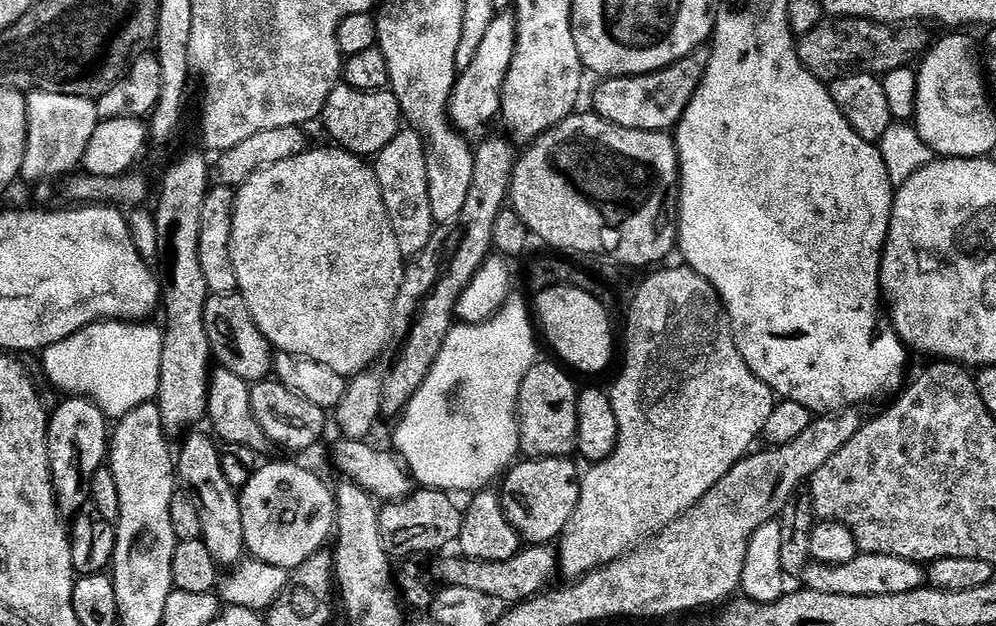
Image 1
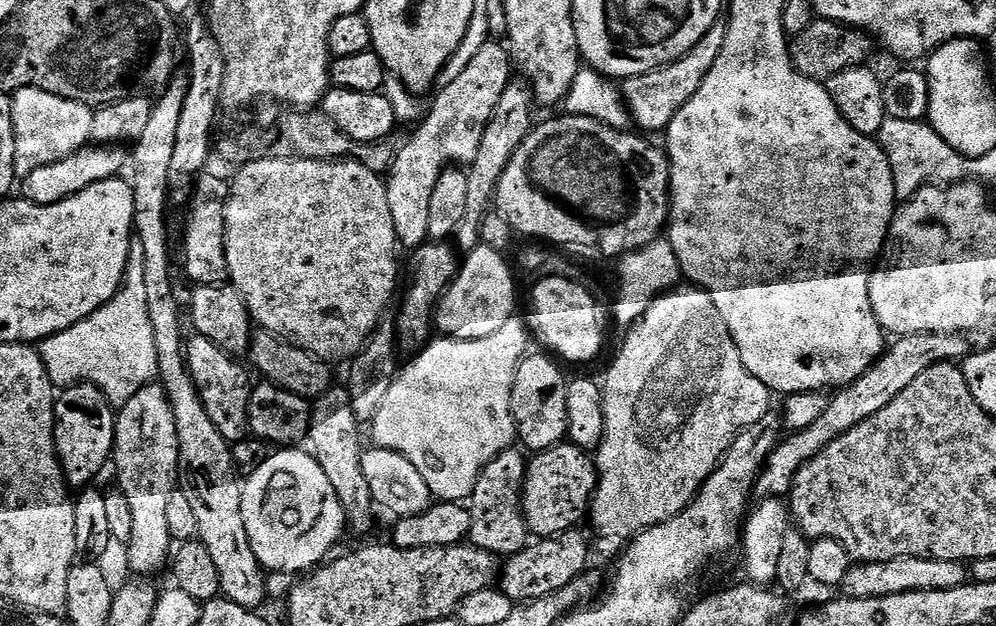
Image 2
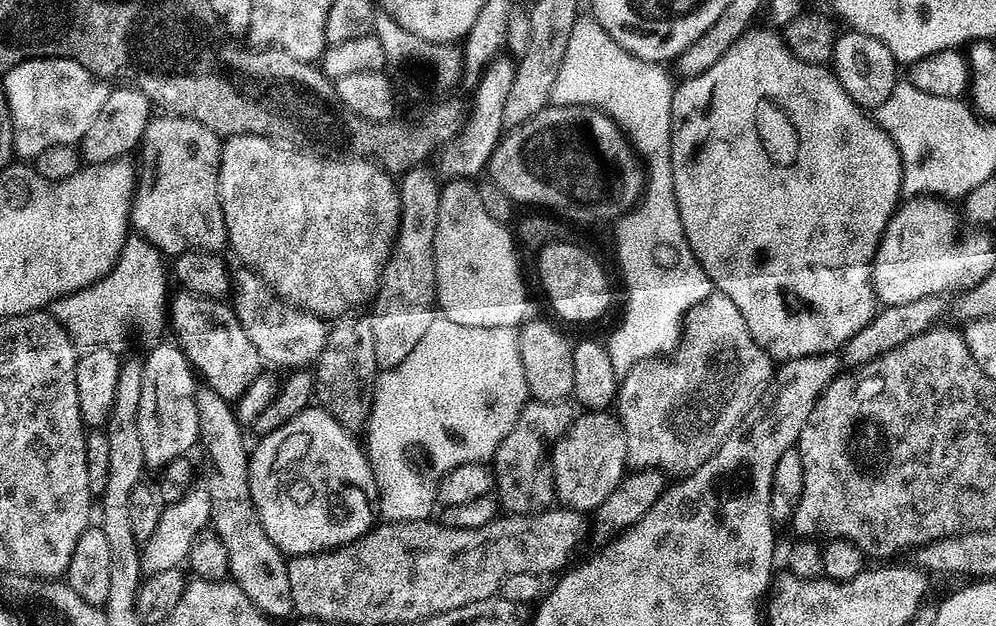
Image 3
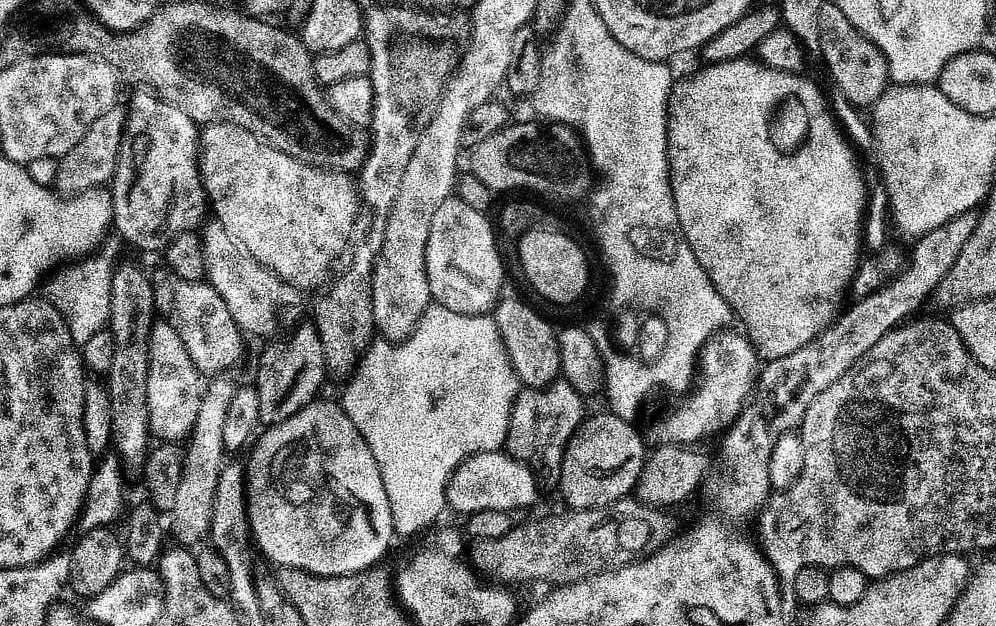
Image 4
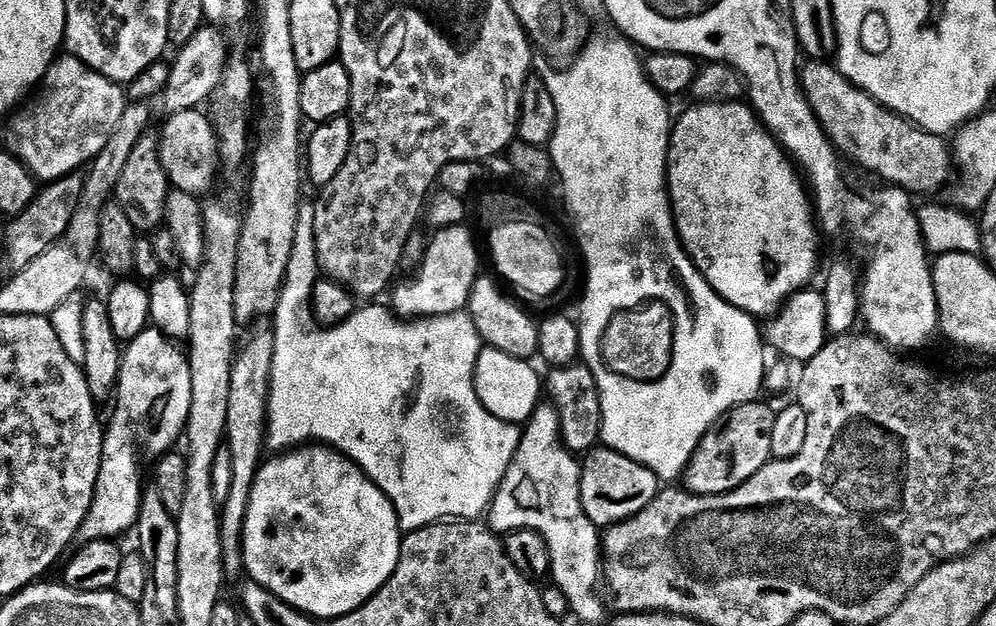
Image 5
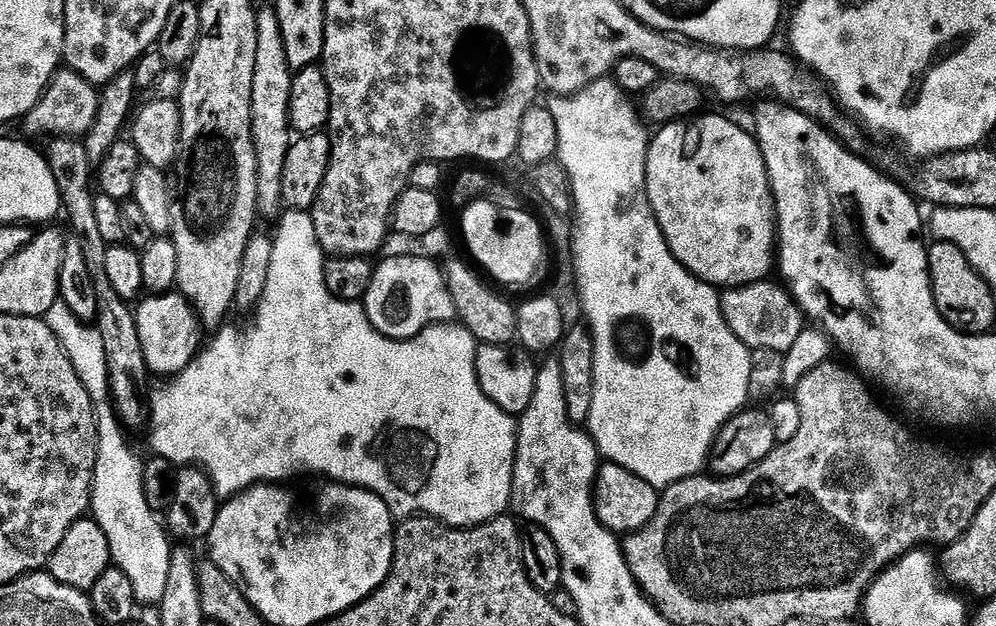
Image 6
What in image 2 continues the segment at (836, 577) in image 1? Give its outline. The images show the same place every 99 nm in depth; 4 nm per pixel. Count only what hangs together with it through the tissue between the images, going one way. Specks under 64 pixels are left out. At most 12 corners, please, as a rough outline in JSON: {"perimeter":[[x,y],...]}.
{"perimeter":[[961,561],[857,563],[838,588],[847,599],[961,588]]}

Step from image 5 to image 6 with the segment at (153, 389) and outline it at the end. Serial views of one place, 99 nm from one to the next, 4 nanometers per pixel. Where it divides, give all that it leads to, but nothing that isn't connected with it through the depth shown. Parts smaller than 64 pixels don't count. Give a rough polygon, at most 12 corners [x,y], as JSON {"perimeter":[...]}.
{"perimeter":[[179,291],[134,308],[153,377],[177,376],[202,347]]}

